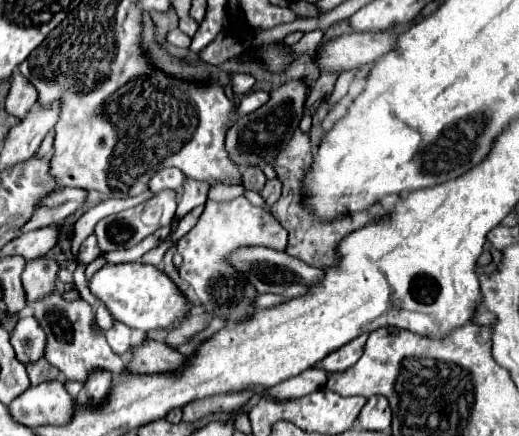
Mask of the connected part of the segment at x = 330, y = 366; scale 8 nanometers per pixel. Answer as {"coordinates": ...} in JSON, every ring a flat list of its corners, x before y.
{"coordinates":[[364,333,362,337,356,337,354,341,346,343,342,349,330,353,326,359,322,359,318,363,318,367,326,369,328,373,336,373,336,371,344,371,348,369,350,365,354,365,360,357,362,357,362,349,364,349,364,343,366,343,368,335]]}

